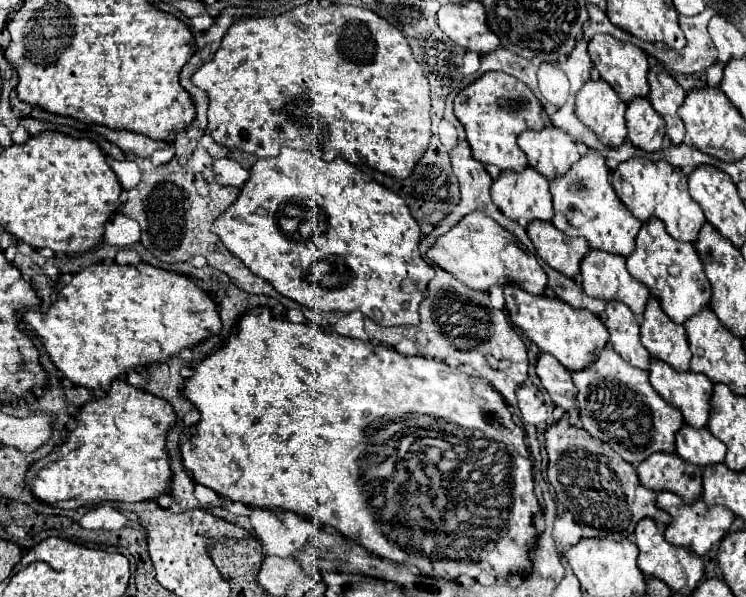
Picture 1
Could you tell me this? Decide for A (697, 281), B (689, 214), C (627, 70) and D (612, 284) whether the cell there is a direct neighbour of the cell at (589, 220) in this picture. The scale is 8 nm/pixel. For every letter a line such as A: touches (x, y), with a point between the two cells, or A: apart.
A: touches (635, 240)
B: touches (621, 200)
C: apart
D: touches (608, 252)

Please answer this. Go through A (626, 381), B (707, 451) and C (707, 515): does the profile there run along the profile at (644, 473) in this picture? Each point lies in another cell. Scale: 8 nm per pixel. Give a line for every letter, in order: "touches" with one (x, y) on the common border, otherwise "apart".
A: touches (653, 454)
B: touches (687, 462)
C: touches (679, 496)

